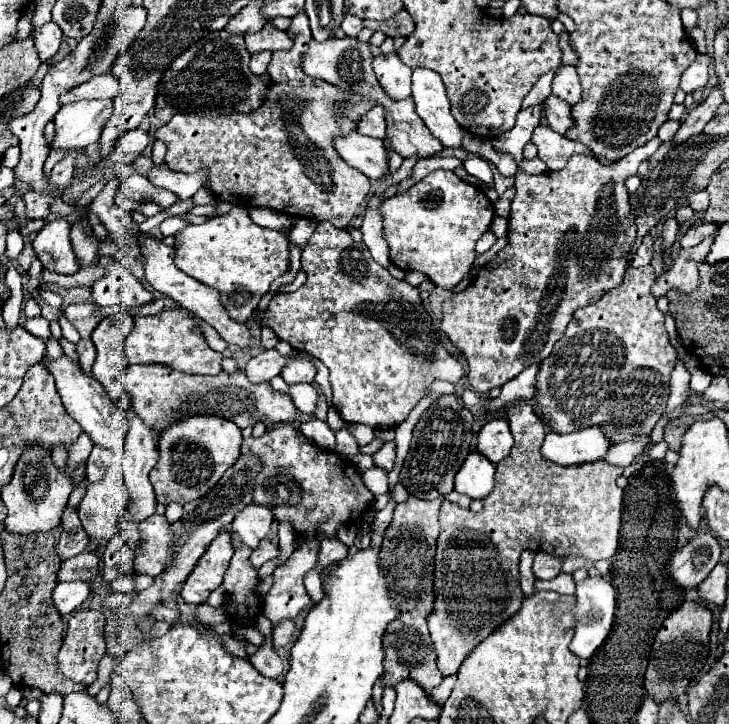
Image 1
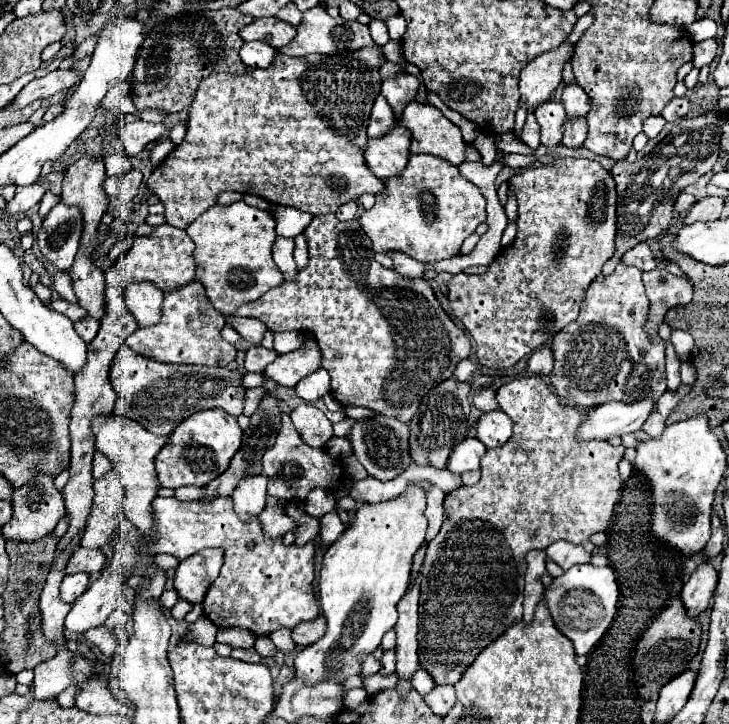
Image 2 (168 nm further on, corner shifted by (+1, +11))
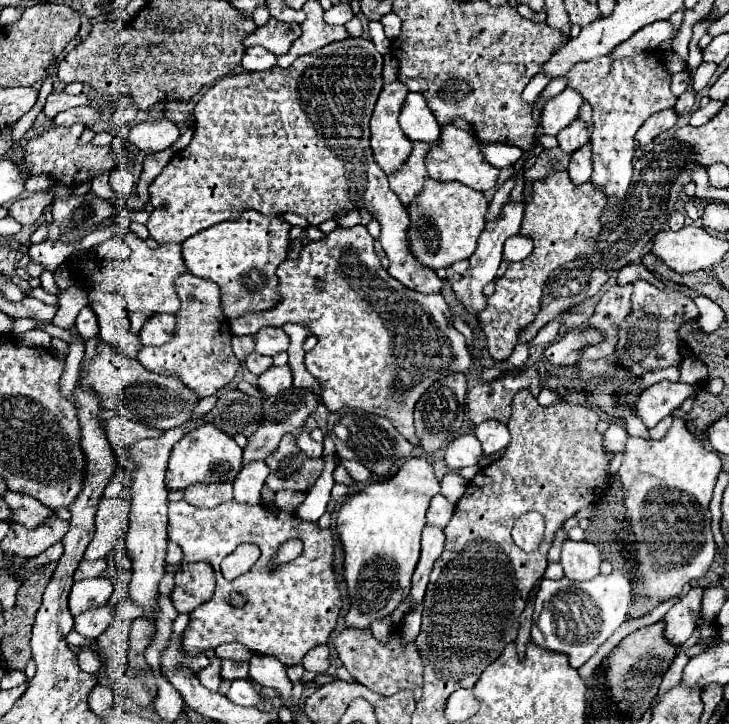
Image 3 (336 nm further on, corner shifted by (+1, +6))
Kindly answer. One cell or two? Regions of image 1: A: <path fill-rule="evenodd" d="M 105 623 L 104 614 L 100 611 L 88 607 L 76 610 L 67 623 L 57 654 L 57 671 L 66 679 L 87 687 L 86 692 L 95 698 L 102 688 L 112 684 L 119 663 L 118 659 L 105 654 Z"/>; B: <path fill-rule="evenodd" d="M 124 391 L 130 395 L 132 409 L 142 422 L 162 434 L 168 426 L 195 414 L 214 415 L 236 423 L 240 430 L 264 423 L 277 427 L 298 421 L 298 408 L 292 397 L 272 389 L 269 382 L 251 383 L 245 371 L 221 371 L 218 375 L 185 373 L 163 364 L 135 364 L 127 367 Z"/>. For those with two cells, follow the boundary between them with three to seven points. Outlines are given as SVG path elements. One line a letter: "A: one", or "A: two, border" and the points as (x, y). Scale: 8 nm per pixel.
A: two, border (105, 654), (97, 665), (96, 678), (87, 688)
B: one

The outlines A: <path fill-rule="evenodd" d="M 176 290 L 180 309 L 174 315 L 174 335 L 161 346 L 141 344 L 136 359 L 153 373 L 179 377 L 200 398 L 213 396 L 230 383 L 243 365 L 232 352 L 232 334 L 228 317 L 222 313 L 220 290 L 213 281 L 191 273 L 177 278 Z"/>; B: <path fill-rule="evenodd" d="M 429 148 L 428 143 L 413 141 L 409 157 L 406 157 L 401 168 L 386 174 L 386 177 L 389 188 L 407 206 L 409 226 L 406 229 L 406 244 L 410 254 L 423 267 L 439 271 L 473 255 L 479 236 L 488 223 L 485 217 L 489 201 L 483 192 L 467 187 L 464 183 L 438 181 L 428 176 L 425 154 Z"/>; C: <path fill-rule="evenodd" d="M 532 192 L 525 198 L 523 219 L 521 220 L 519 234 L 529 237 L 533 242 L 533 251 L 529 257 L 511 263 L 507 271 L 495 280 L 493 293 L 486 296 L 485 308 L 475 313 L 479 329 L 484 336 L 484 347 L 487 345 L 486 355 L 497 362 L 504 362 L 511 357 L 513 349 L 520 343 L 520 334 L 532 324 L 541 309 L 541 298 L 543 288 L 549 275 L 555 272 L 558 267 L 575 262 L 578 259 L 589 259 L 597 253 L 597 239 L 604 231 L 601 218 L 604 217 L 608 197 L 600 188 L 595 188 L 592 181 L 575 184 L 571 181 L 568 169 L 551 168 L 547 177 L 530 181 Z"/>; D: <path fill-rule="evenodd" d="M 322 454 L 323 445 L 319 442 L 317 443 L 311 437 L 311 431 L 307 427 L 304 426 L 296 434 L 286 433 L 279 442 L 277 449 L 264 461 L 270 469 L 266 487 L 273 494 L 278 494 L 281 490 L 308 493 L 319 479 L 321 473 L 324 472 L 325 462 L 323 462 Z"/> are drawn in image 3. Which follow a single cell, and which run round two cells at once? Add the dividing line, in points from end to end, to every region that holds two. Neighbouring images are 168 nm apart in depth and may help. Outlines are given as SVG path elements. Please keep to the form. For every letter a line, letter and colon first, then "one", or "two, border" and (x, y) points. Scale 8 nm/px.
A: one
B: two, border (427, 175), (420, 190), (408, 205)
C: one
D: two, border (296, 434), (296, 444), (307, 455), (321, 458)

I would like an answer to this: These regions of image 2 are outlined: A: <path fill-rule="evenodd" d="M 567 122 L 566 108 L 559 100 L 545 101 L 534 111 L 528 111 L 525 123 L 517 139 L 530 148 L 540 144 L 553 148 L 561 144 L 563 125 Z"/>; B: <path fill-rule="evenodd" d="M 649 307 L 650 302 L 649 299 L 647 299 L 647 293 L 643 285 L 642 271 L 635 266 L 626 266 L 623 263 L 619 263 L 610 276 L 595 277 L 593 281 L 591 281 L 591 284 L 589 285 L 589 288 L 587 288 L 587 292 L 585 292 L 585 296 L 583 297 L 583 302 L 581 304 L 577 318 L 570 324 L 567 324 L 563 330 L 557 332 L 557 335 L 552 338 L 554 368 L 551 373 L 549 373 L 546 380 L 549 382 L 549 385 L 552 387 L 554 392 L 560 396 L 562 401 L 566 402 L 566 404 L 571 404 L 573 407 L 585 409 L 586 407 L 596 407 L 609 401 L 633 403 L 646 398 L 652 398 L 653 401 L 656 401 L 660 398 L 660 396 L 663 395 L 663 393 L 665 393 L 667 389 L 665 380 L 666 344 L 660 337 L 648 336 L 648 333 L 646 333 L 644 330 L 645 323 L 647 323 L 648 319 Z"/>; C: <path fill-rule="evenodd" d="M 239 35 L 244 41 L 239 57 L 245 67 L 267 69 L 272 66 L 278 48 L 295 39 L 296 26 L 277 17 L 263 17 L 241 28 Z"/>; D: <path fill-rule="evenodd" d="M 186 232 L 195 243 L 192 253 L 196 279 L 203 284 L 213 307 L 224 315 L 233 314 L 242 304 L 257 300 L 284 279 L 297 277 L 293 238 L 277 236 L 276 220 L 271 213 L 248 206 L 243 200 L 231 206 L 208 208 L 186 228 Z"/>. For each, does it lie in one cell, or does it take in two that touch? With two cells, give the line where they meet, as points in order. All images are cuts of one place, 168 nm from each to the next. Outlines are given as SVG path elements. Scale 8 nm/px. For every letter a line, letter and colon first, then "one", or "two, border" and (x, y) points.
A: two, border (534, 111), (533, 113), (539, 126), (539, 140), (541, 143)
B: one
C: two, border (244, 41), (264, 41), (277, 49)
D: two, border (276, 235), (271, 247), (271, 256), (272, 260), (282, 270), (281, 273), (284, 278)

